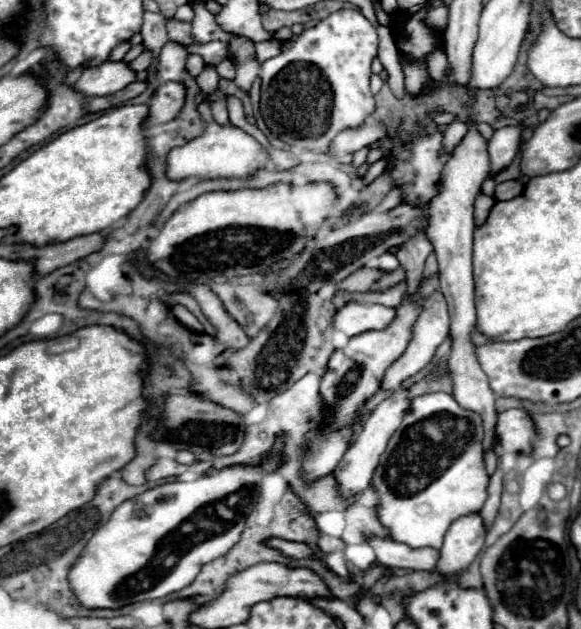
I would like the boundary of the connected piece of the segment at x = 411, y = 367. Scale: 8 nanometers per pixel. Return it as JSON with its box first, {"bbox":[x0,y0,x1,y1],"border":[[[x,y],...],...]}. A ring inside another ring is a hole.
{"bbox":[381,291,449,391],"border":[[[433,291],[429,297],[423,299],[423,303],[421,303],[421,313],[419,313],[419,317],[415,319],[411,331],[413,331],[413,337],[411,337],[411,341],[409,341],[405,353],[387,369],[387,373],[385,373],[385,377],[383,377],[381,387],[389,389],[389,391],[395,391],[395,389],[401,385],[401,381],[405,381],[407,377],[419,373],[423,367],[427,367],[427,365],[431,363],[431,359],[433,359],[437,347],[439,347],[439,345],[445,341],[445,337],[449,335],[449,311],[447,311],[447,303],[445,303],[441,291]]]}

